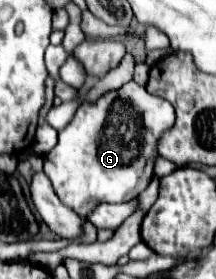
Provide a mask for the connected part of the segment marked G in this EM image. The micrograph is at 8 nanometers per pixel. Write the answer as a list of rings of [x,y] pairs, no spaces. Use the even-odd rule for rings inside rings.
[[[130,81],[120,89],[120,95],[108,93],[96,103],[82,103],[78,107],[68,127],[58,133],[56,147],[48,155],[44,155],[44,173],[52,181],[52,187],[62,205],[72,209],[80,219],[88,219],[88,215],[100,203],[126,203],[128,199],[138,197],[148,187],[152,179],[152,165],[158,155],[158,135],[170,129],[172,123],[174,107],[166,99],[150,95],[144,87]]]

